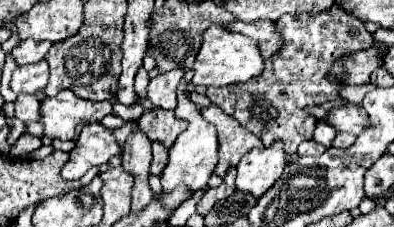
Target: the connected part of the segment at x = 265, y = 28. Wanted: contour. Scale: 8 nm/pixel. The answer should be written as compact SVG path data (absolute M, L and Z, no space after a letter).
M236 19L234 23L226 23L224 27L232 33L242 33L242 35L248 35L250 39L254 39L258 43L258 49L262 51L264 59L278 53L282 47L282 37L276 31L274 23L270 23L268 19L258 19L254 23L242 23L240 19Z

